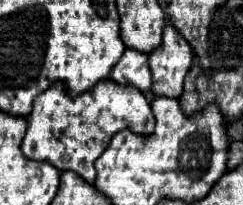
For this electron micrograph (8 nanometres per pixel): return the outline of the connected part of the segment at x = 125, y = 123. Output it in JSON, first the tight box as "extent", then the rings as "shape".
{"extent":[22,80,154,184],"shape":[[[100,80],[92,90],[72,98],[62,84],[52,84],[34,98],[34,108],[26,118],[28,130],[22,140],[22,152],[36,162],[48,162],[56,170],[72,170],[88,184],[94,182],[96,158],[108,148],[108,142],[120,130],[148,136],[154,130],[154,114],[148,98],[134,86],[120,86],[112,80]]]}

